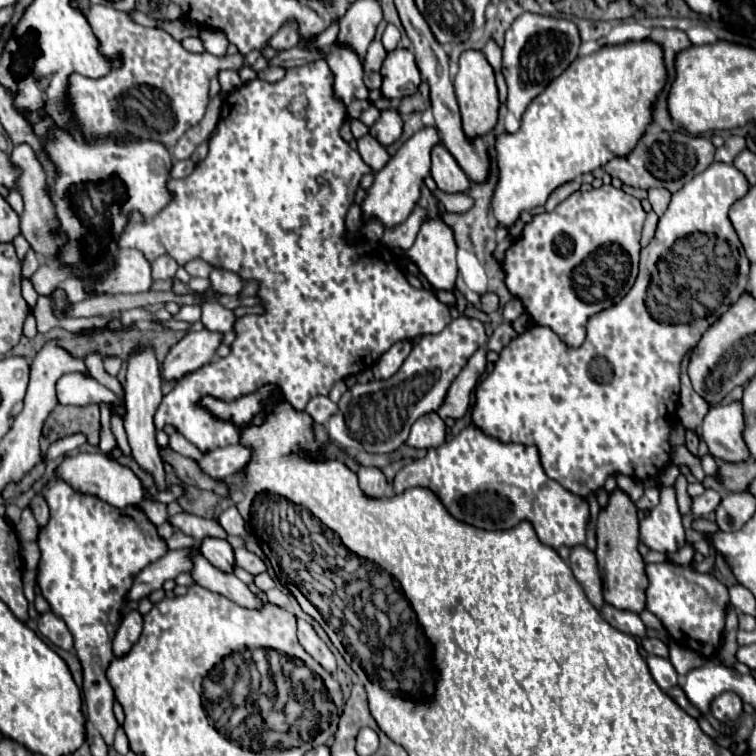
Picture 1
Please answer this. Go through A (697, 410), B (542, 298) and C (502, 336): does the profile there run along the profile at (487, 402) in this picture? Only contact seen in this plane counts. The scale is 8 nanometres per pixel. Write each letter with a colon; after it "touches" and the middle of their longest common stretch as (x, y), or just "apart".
A: touches (679, 384)
B: touches (593, 314)
C: touches (507, 344)

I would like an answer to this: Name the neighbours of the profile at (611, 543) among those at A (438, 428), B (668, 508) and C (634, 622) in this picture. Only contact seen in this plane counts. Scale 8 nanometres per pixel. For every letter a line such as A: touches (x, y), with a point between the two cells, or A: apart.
A: apart
B: touches (639, 530)
C: touches (620, 609)

